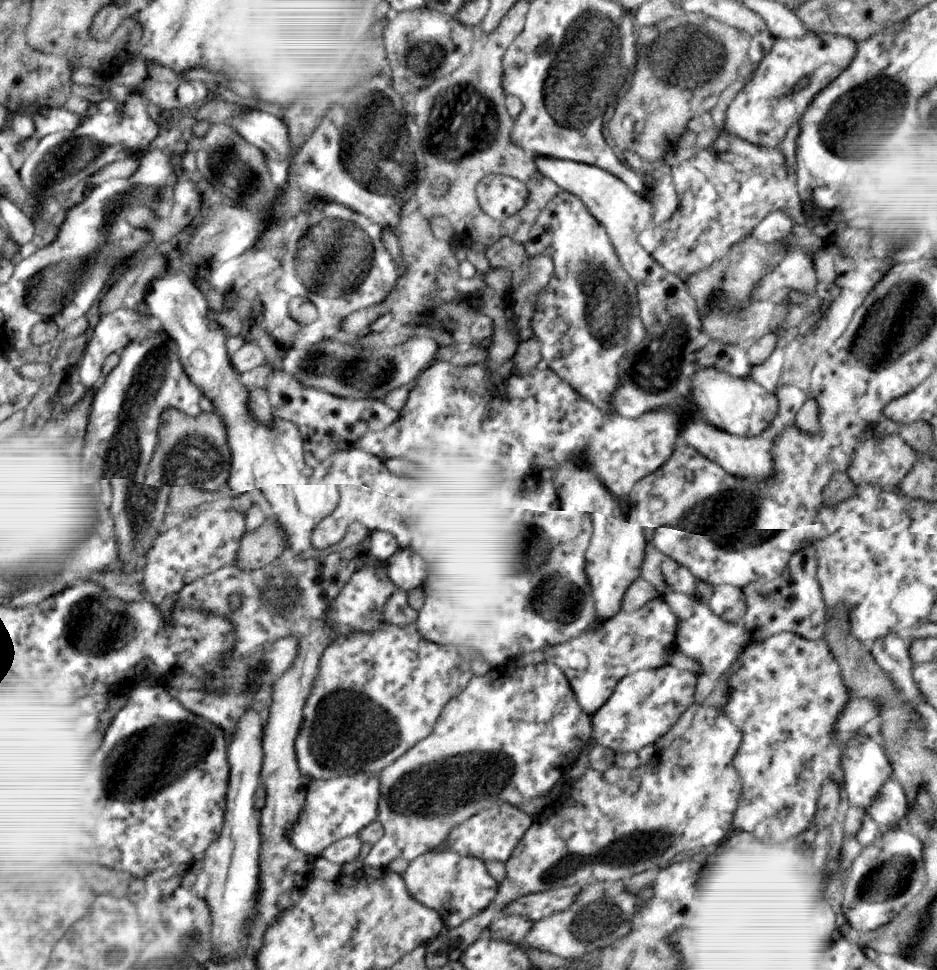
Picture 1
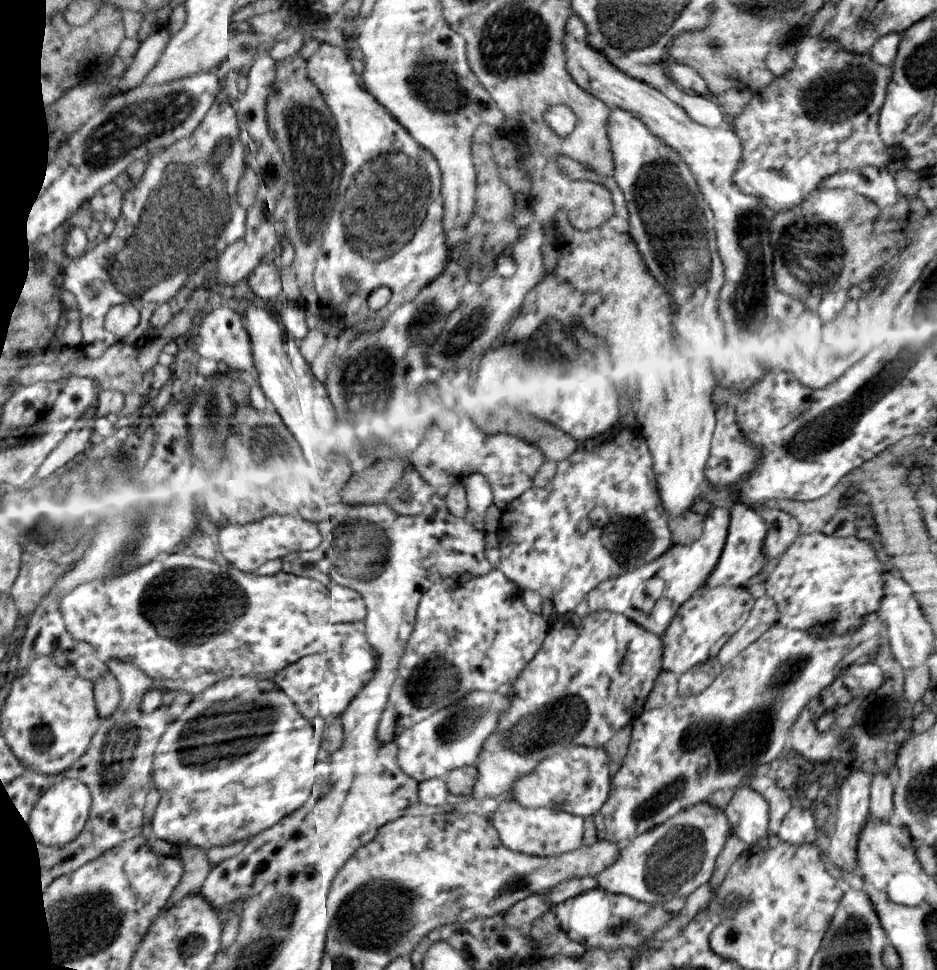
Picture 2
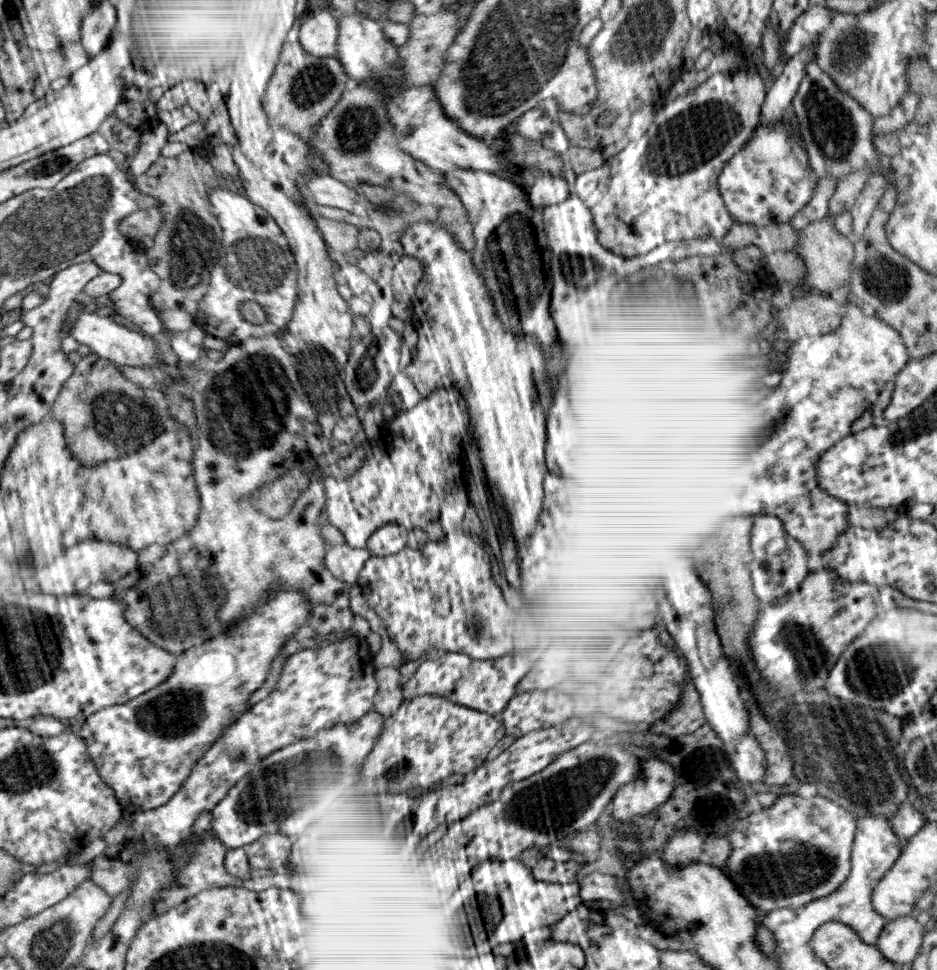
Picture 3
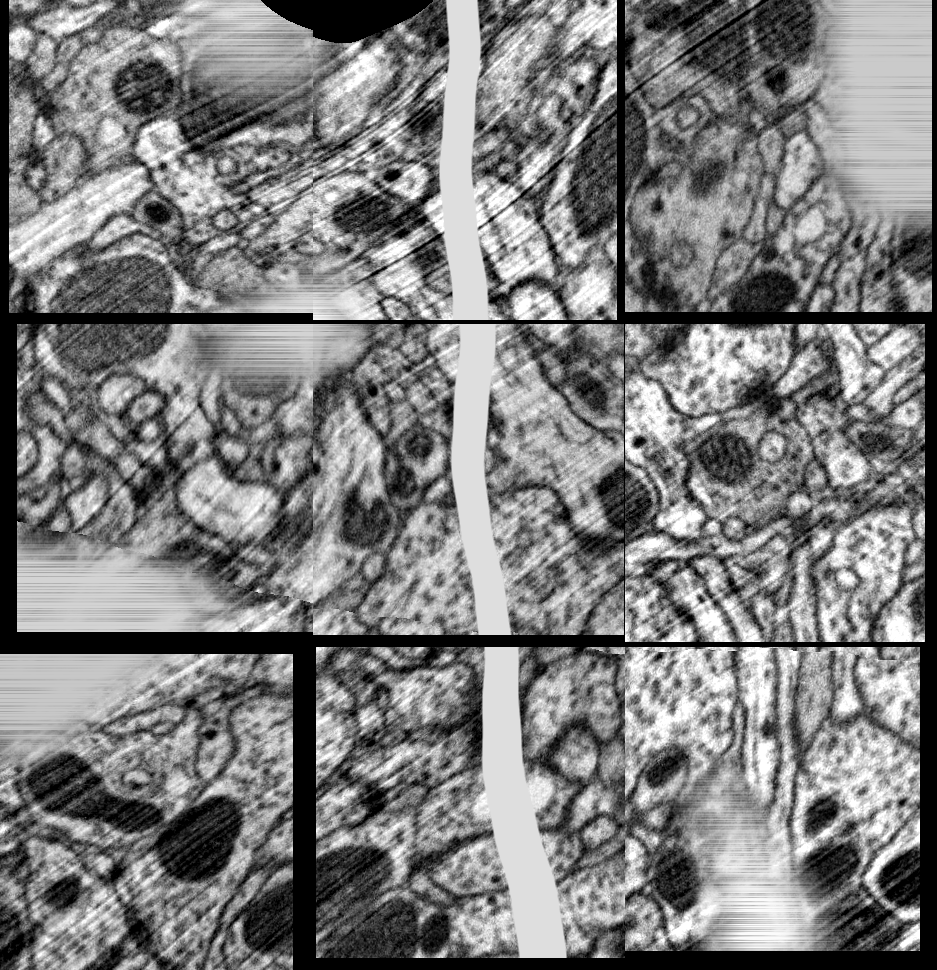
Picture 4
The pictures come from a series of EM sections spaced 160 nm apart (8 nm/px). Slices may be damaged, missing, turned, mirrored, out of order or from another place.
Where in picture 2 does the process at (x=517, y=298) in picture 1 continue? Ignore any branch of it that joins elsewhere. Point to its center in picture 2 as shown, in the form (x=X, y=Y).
(x=602, y=284)

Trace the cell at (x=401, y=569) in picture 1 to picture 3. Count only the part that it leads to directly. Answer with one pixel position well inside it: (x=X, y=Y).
(x=412, y=465)

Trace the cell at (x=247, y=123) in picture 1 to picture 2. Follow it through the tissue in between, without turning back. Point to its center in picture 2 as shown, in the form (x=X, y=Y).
(x=386, y=217)

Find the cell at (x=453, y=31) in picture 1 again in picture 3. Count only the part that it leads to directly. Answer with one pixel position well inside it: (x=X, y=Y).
(x=299, y=90)

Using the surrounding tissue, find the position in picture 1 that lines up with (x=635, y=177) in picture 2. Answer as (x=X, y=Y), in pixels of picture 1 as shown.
(x=565, y=246)

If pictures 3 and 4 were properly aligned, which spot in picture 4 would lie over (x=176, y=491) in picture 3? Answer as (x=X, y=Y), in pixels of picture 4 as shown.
(x=231, y=665)

